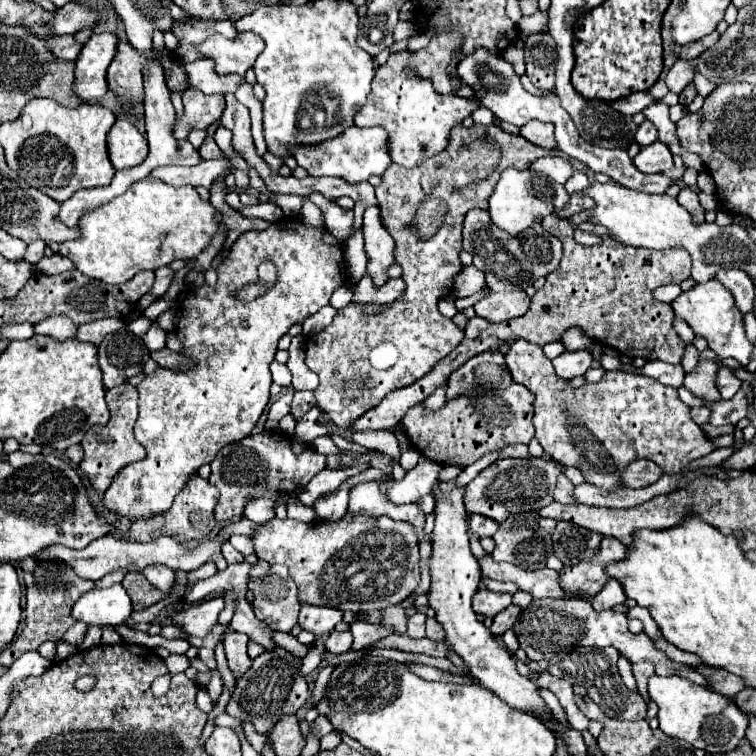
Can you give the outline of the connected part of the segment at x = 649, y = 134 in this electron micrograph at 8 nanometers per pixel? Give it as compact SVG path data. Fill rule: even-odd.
M645 120L645 122L637 128L635 140L637 140L641 146L649 146L651 142L655 142L655 140L657 140L657 128L653 126L653 122Z

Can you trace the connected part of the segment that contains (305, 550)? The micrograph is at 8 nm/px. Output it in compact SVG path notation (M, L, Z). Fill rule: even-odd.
M345 514L333 522L299 522L273 518L251 536L257 558L269 564L285 564L299 588L299 602L351 612L383 610L403 602L419 584L419 560L415 560L415 528L389 516L371 518Z

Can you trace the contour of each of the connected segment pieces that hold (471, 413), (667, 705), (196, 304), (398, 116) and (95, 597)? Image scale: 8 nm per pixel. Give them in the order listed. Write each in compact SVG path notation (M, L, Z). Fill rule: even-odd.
M511 384L503 390L475 388L469 394L445 402L437 412L429 412L423 404L411 408L401 424L407 428L411 446L415 446L423 456L443 466L469 466L483 454L501 450L507 444L523 442L533 438L533 402L535 396L523 384Z
M651 676L649 678L649 696L659 706L659 728L673 738L681 738L695 748L707 750L711 754L727 754L739 746L745 738L749 718L735 708L735 702L711 692L705 686L691 684L679 676Z
M297 218L279 220L267 230L251 230L239 236L229 256L217 266L217 276L217 288L209 288L207 284L195 288L187 294L179 308L181 320L175 330L179 342L183 344L183 350L179 354L195 358L193 368L181 372L159 366L155 372L147 374L143 382L137 384L139 418L135 422L135 440L145 448L147 456L139 462L123 466L103 496L103 506L121 518L137 520L165 514L187 480L197 474L203 464L211 464L211 460L223 446L239 442L241 438L251 434L259 416L269 404L269 388L273 382L269 366L275 360L279 338L285 336L293 324L301 324L307 316L319 312L323 306L329 306L331 294L347 284L343 248L335 240L335 236L325 228L313 228ZM263 262L275 264L277 282L253 302L235 298L241 288L259 280L257 266Z
M403 50L391 54L389 60L377 68L371 84L371 94L363 110L355 116L355 126L381 126L389 132L391 158L395 164L415 168L427 158L443 152L449 144L449 132L453 126L469 118L481 104L477 98L459 98L457 94L437 94L431 80L417 76L409 68L411 52Z
M121 584L103 590L89 590L73 608L73 616L91 626L119 626L131 612L131 598Z

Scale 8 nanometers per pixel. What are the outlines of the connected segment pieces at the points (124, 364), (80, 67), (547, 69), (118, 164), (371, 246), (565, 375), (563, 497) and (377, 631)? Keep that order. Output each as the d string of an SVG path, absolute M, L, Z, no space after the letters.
M127 328L111 332L99 346L99 366L105 388L115 388L127 378L139 374L147 360L149 350L139 336Z
M93 34L75 60L75 94L81 100L101 98L107 92L107 68L117 52L117 36Z
M547 32L533 34L525 44L525 64L527 76L539 90L555 90L555 64L557 50L555 40Z
M117 118L107 134L107 150L117 170L141 164L147 158L147 138L125 118Z
M377 206L365 210L363 234L367 252L367 276L371 276L375 286L383 286L389 280L387 268L395 264L395 240L381 224Z
M583 350L583 352L571 352L571 354L563 352L561 356L557 356L553 360L553 368L555 368L559 378L571 380L575 376L583 376L589 370L591 362L593 362L593 356L587 350Z
M559 476L559 488L555 488L555 500L561 504L577 504L573 496L573 486L567 476Z
M355 622L355 624L351 624L353 648L355 650L373 646L377 640L385 638L391 633L392 628L385 628L381 624L369 624L369 622Z

